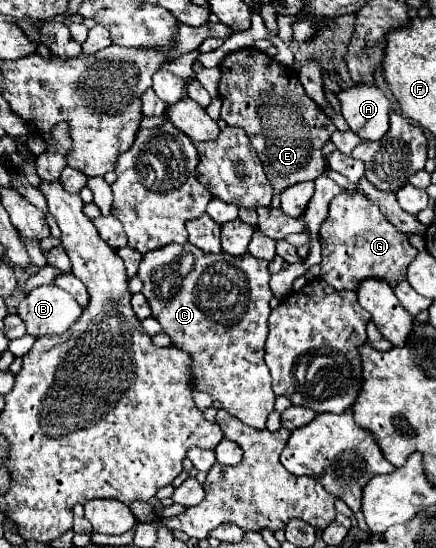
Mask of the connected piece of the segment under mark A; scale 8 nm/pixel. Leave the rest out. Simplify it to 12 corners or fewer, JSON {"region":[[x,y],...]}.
{"region":[[373,84],[337,94],[341,114],[363,140],[389,130],[391,102]]}

